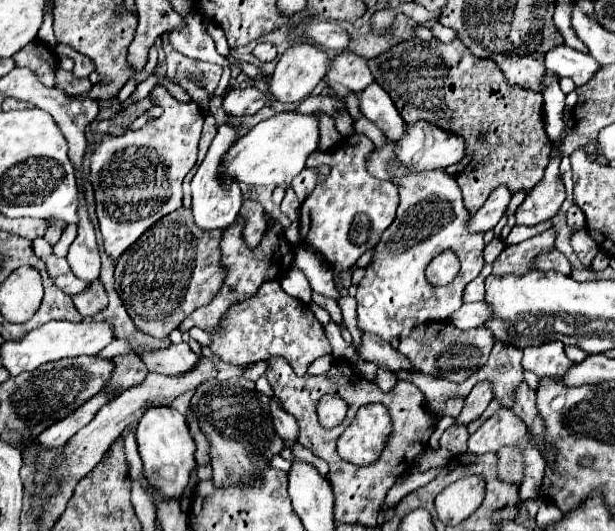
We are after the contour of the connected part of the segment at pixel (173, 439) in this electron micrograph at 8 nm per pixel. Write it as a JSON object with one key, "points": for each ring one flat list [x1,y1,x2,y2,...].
{"points":[[149,408,137,424,137,444,147,484,165,498,185,498,189,476,195,470,195,440,191,438,185,416,173,408]]}

